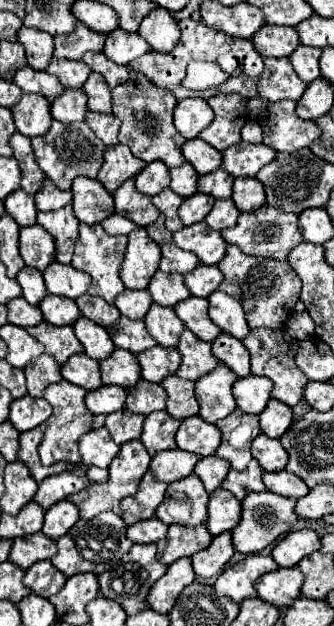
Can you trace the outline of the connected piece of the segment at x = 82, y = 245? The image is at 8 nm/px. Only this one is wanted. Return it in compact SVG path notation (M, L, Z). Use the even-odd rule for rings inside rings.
M85 223L79 225L79 237L75 241L75 253L73 253L71 265L77 267L79 271L85 271L91 275L93 281L89 285L89 295L101 297L107 303L113 303L115 297L125 289L119 279L119 269L121 269L121 259L123 259L125 247L127 247L127 237L113 239L97 223L95 225L85 225Z

